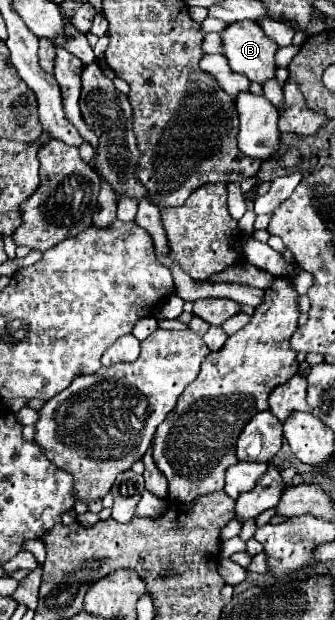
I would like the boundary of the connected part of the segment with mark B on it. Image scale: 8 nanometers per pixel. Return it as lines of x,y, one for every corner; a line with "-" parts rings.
234,22
224,30
222,40
224,56
234,72
258,84
276,76
278,44
270,40
260,26
254,26
254,22

